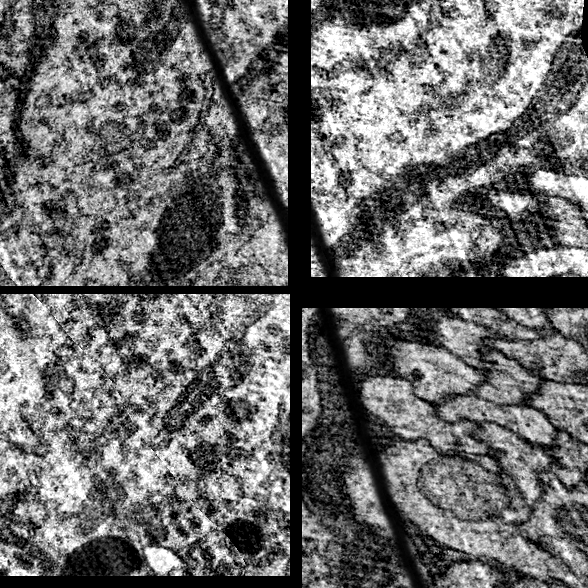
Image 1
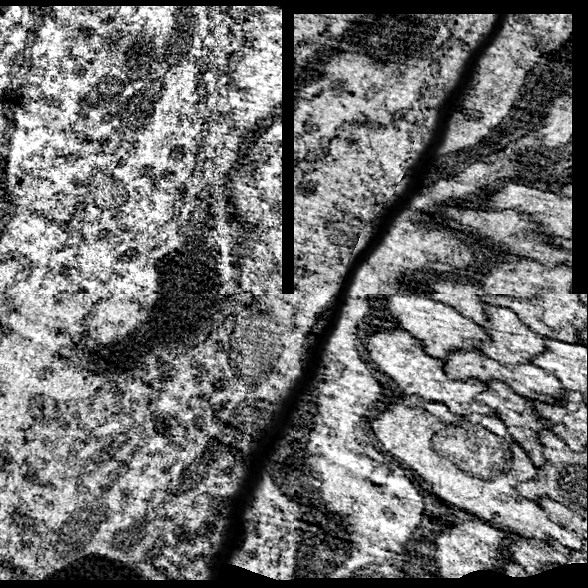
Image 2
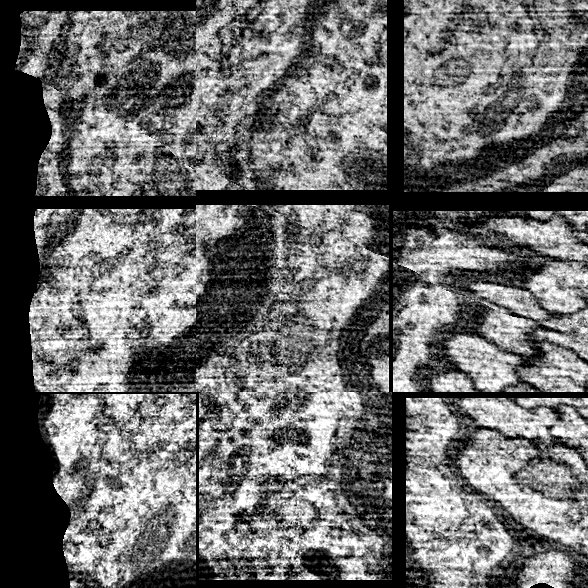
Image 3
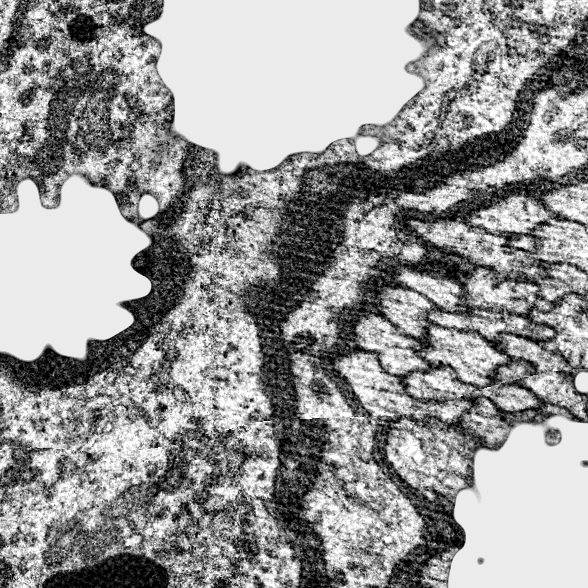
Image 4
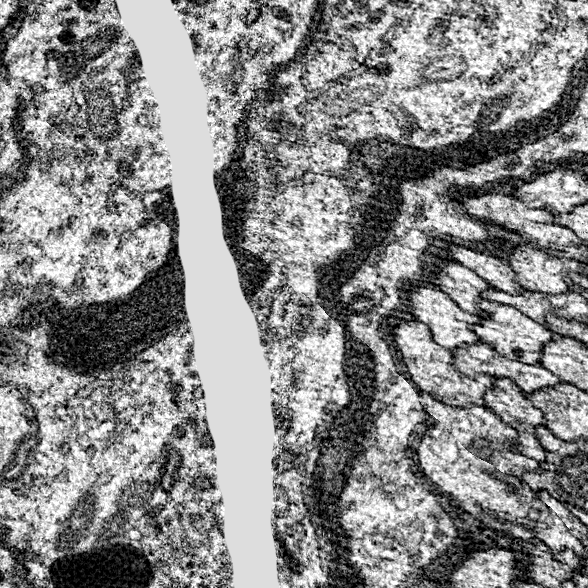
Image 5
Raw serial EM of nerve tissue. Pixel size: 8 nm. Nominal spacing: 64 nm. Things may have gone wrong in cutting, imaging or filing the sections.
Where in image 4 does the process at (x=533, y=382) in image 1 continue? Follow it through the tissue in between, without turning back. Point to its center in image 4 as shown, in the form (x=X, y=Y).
(x=475, y=360)

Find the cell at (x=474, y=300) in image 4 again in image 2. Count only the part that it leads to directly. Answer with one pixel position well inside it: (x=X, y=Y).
(x=515, y=286)

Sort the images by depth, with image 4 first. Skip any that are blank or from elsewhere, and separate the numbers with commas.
4, 5, 3, 2, 1

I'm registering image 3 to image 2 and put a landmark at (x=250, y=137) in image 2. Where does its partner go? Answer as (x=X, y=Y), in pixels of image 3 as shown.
(x=274, y=97)

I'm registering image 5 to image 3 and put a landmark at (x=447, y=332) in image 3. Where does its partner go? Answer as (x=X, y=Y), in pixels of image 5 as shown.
(x=422, y=288)

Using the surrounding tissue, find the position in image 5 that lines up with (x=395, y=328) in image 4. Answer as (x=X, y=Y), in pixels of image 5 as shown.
(x=439, y=296)

